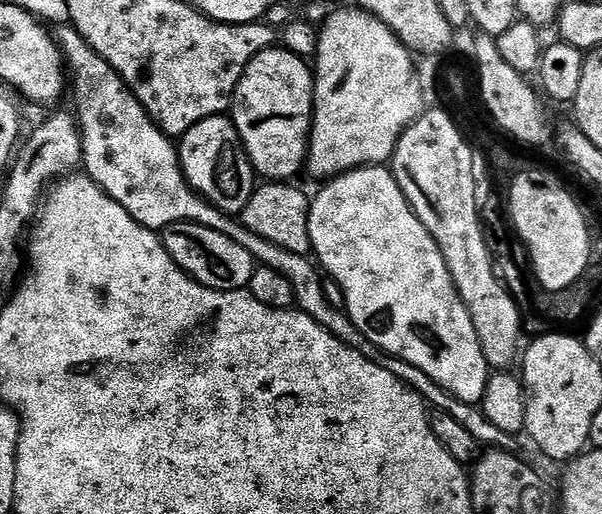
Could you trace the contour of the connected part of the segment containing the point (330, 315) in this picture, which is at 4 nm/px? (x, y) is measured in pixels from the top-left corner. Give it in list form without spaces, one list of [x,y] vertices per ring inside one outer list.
[[[56,25],[53,37],[62,50],[65,66],[69,71],[69,82],[72,87],[75,85],[75,98],[79,101],[77,126],[83,139],[82,169],[109,197],[117,200],[117,204],[121,204],[121,208],[125,208],[125,212],[129,212],[129,216],[133,216],[137,224],[162,232],[178,222],[196,222],[229,236],[229,240],[237,240],[237,244],[241,244],[245,252],[255,257],[256,263],[281,272],[281,276],[285,276],[285,280],[293,284],[295,306],[317,324],[321,324],[321,328],[328,330],[334,338],[340,338],[346,346],[352,346],[354,350],[361,352],[361,356],[393,372],[397,380],[401,380],[410,390],[415,390],[423,397],[428,407],[444,410],[449,416],[453,416],[453,420],[462,424],[465,432],[469,432],[469,436],[473,436],[476,443],[483,445],[484,442],[484,447],[487,448],[510,447],[510,442],[513,442],[512,435],[489,424],[489,420],[476,403],[457,400],[448,390],[438,386],[429,376],[425,376],[421,368],[378,350],[356,328],[346,312],[333,308],[333,304],[329,304],[329,296],[325,296],[324,275],[308,255],[289,252],[285,248],[277,248],[277,244],[269,244],[269,240],[249,232],[249,228],[245,228],[242,221],[212,206],[199,191],[187,183],[187,177],[183,175],[183,166],[179,163],[176,143],[148,116],[147,109],[127,87],[123,77],[78,34],[74,26]]]

